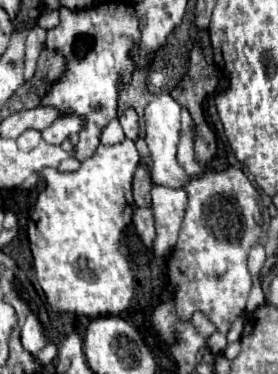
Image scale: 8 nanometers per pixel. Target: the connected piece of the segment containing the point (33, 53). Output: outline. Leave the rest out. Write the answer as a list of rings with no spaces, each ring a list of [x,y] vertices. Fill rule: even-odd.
[[[35,26],[26,37],[24,78],[31,80],[36,71],[37,61],[46,41],[46,31],[40,26]]]

